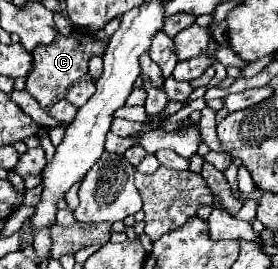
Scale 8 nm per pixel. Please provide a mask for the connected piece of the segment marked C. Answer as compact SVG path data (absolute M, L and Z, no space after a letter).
M72 26L70 36L58 34L52 44L46 44L46 46L40 44L38 48L34 48L34 52L32 52L34 62L32 62L30 74L26 76L26 90L30 92L30 96L34 96L34 100L42 108L54 104L56 100L64 98L64 94L68 92L68 86L72 86L82 76L86 76L88 60L92 56L104 56L106 48L108 48L108 44L104 40L100 40L96 34L84 32L78 26Z

